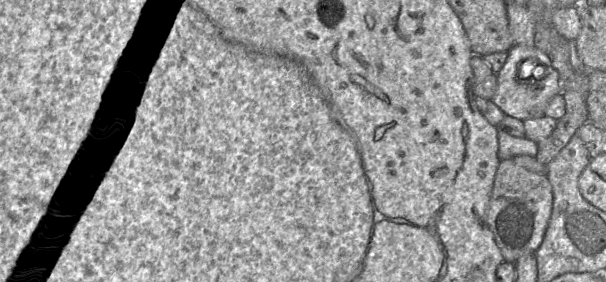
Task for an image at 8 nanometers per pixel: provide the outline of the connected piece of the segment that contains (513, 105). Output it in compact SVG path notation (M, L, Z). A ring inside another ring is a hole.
M515 44L508 51L503 68L497 73L497 88L492 102L505 115L524 121L544 116L548 102L559 93L560 79L550 57L537 46Z

